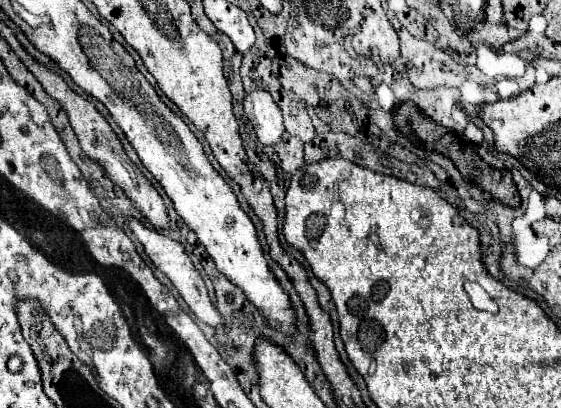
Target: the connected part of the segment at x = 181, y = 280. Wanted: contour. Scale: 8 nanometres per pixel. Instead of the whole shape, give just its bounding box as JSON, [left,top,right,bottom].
[128,219,224,327]

